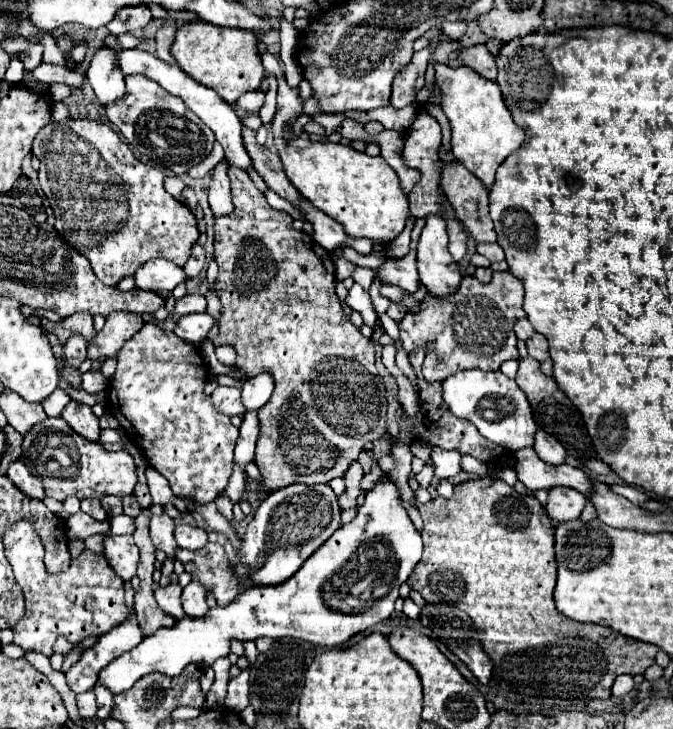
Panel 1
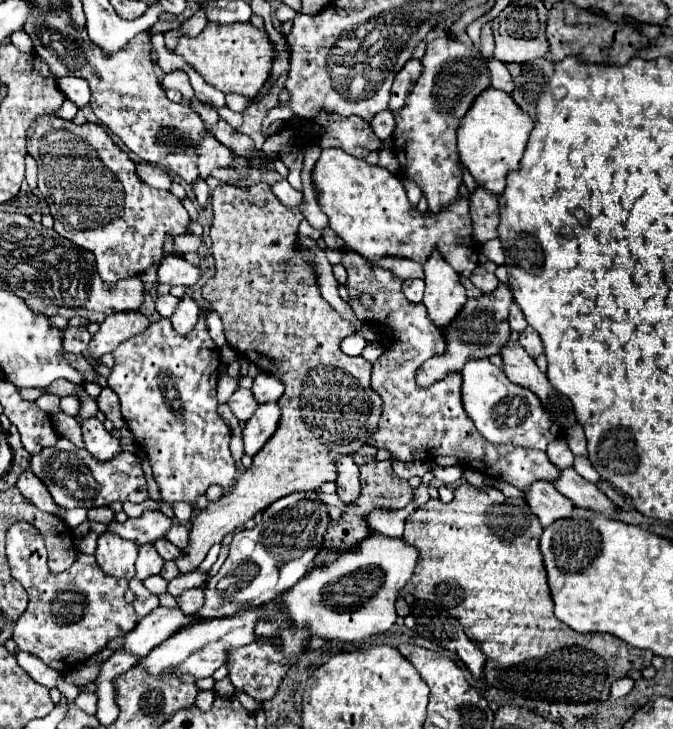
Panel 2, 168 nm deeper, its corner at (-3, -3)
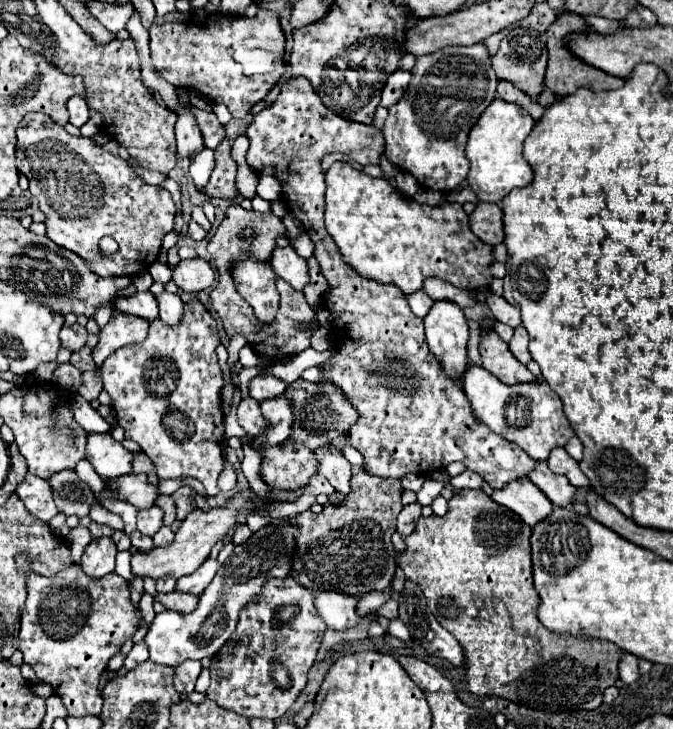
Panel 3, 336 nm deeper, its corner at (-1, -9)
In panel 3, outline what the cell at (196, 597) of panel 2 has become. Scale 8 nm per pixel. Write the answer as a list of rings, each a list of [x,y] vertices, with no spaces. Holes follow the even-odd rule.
[[[172,591],[168,595],[158,595],[156,597],[166,609],[172,609],[172,611],[178,611],[178,613],[188,613],[188,611],[194,611],[196,609],[196,603],[198,603],[198,597],[194,597],[192,593],[182,593],[182,591]]]

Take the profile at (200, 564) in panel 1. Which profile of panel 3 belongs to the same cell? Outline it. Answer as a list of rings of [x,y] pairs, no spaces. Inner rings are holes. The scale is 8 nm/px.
[[[134,531],[134,533],[130,535],[130,541],[132,541],[132,547],[134,547],[134,549],[140,549],[140,551],[146,551],[146,549],[152,549],[152,547],[154,547],[154,545],[152,545],[152,539],[146,537],[146,535],[140,535],[138,531]]]

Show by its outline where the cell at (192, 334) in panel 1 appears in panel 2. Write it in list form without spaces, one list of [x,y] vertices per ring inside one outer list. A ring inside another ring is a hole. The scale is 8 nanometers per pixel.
[[[184,295],[180,307],[176,309],[176,315],[170,317],[176,333],[180,335],[188,335],[196,327],[198,319],[200,319],[200,307],[188,295]]]

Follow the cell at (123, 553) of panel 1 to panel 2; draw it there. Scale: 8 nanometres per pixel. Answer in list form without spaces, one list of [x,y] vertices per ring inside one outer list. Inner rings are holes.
[[[102,533],[98,539],[96,549],[96,563],[106,575],[112,575],[116,579],[132,579],[134,577],[134,563],[138,557],[138,545],[126,539],[120,539],[120,535]]]

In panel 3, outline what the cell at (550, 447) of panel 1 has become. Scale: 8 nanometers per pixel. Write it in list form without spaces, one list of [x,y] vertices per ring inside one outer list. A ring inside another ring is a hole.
[[[560,447],[560,449],[554,449],[554,451],[550,453],[548,465],[550,465],[550,469],[552,469],[554,473],[564,475],[564,477],[570,481],[570,485],[574,485],[574,487],[584,487],[584,489],[590,487],[588,477],[584,477],[584,473],[582,473],[580,467],[578,467],[578,461],[574,461],[562,447]]]

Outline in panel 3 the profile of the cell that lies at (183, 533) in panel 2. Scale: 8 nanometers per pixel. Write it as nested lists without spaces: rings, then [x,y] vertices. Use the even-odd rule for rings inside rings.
[[[160,527],[160,531],[152,537],[154,545],[168,545],[170,541],[174,541],[174,533],[170,527]]]

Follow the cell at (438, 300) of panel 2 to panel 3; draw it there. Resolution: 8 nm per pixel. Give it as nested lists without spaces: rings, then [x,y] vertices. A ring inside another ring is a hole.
[[[436,301],[424,317],[426,343],[446,375],[458,379],[468,369],[468,325],[462,309],[450,301]]]

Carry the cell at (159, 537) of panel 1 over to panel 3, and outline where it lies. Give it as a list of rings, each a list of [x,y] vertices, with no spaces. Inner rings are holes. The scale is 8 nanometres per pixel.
[[[150,507],[150,509],[140,509],[138,511],[138,531],[142,535],[152,537],[158,529],[162,527],[162,509],[160,507]]]

